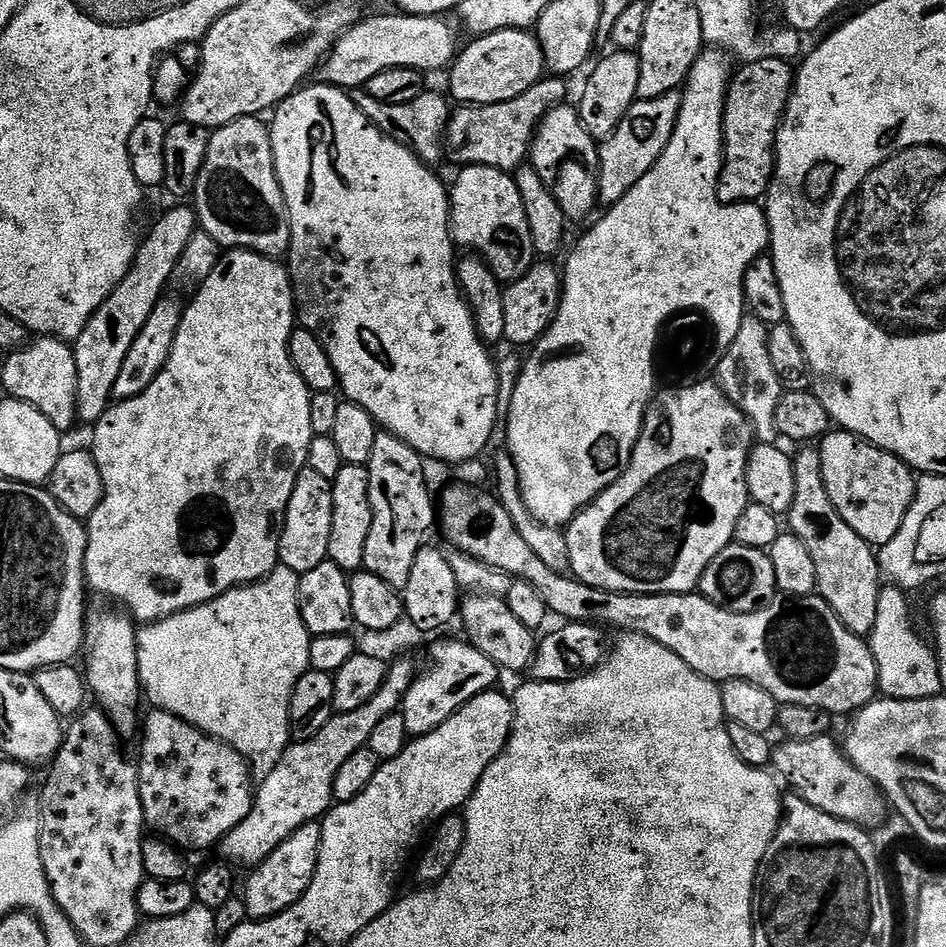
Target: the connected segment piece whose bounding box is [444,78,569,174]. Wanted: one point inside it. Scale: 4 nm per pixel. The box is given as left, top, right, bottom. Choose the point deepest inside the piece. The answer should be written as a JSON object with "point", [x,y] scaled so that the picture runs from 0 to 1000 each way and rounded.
{"point":[529,143]}

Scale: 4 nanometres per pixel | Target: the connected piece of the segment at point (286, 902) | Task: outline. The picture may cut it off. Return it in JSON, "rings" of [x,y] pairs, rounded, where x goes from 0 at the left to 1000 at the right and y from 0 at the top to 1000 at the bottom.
{"rings":[[[331,868],[315,872],[307,885],[283,903],[278,910],[261,922],[262,930],[257,930],[258,959],[267,973],[283,971],[301,963],[311,952],[323,944],[328,931],[332,927],[332,919],[336,914],[336,898],[340,893],[340,876],[338,870]]]}

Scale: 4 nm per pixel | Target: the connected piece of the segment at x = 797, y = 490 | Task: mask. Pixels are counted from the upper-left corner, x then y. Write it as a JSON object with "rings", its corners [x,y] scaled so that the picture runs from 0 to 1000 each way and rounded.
{"rings":[[[850,471],[846,478],[837,482],[839,492],[839,530],[831,543],[831,558],[838,566],[842,566],[852,577],[856,590],[860,593],[863,607],[863,625],[882,644],[882,648],[905,672],[921,673],[924,657],[928,657],[928,631],[932,620],[932,603],[927,584],[923,576],[915,573],[886,543],[882,530],[877,530],[877,522],[873,522],[873,509],[869,509],[867,495],[867,474],[863,471]]]}

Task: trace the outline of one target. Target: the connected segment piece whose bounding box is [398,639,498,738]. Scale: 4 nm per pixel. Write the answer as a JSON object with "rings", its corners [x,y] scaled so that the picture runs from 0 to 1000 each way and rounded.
{"rings":[[[465,676],[457,684],[457,702],[437,717],[427,740],[421,749],[425,762],[429,762],[432,778],[449,777],[458,773],[471,758],[497,741],[505,733],[517,730],[526,715],[526,706],[510,686],[486,676]]]}

